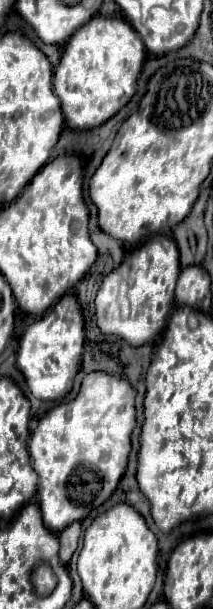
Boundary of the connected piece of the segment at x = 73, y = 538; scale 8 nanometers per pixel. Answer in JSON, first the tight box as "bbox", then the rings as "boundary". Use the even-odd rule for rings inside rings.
{"bbox":[58,523,80,563],"boundary":[[[72,523],[64,531],[58,533],[62,563],[68,563],[72,559],[76,547],[78,547],[78,537],[80,537],[80,523]]]}

